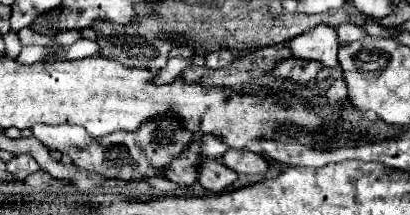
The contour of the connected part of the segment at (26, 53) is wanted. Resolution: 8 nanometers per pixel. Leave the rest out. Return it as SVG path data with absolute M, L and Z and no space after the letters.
M25 45L23 51L19 53L17 61L31 65L35 61L45 61L45 57L51 55L51 47L41 47L41 45Z

